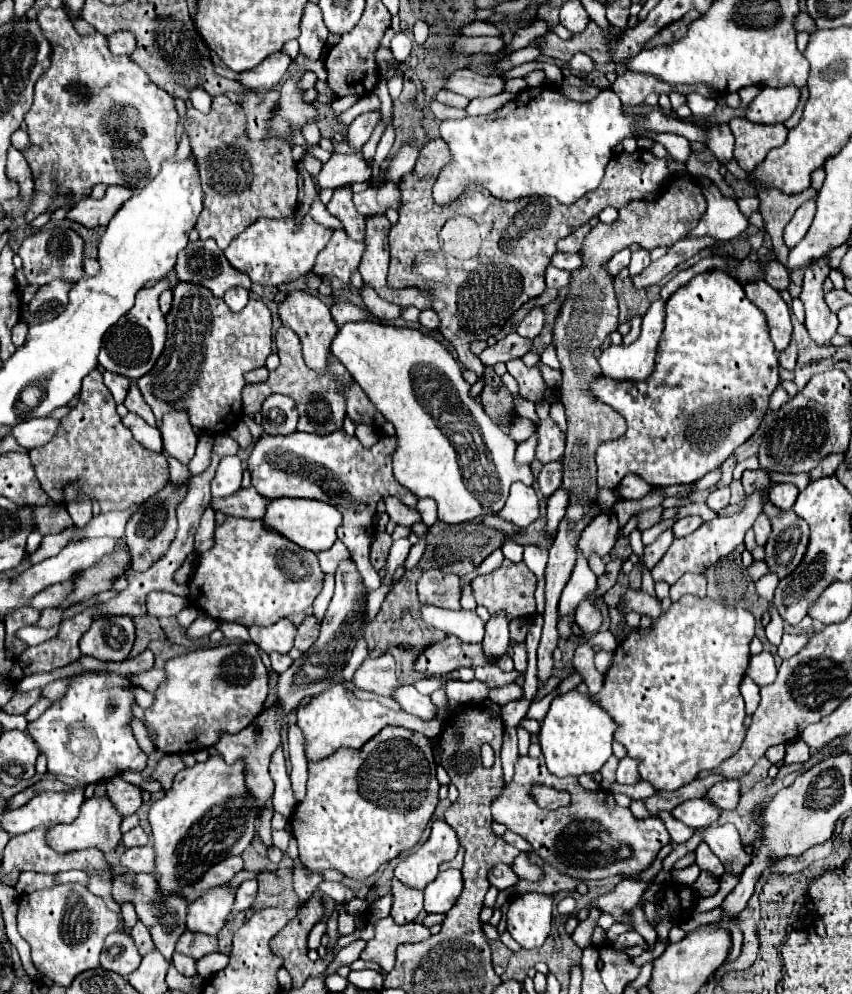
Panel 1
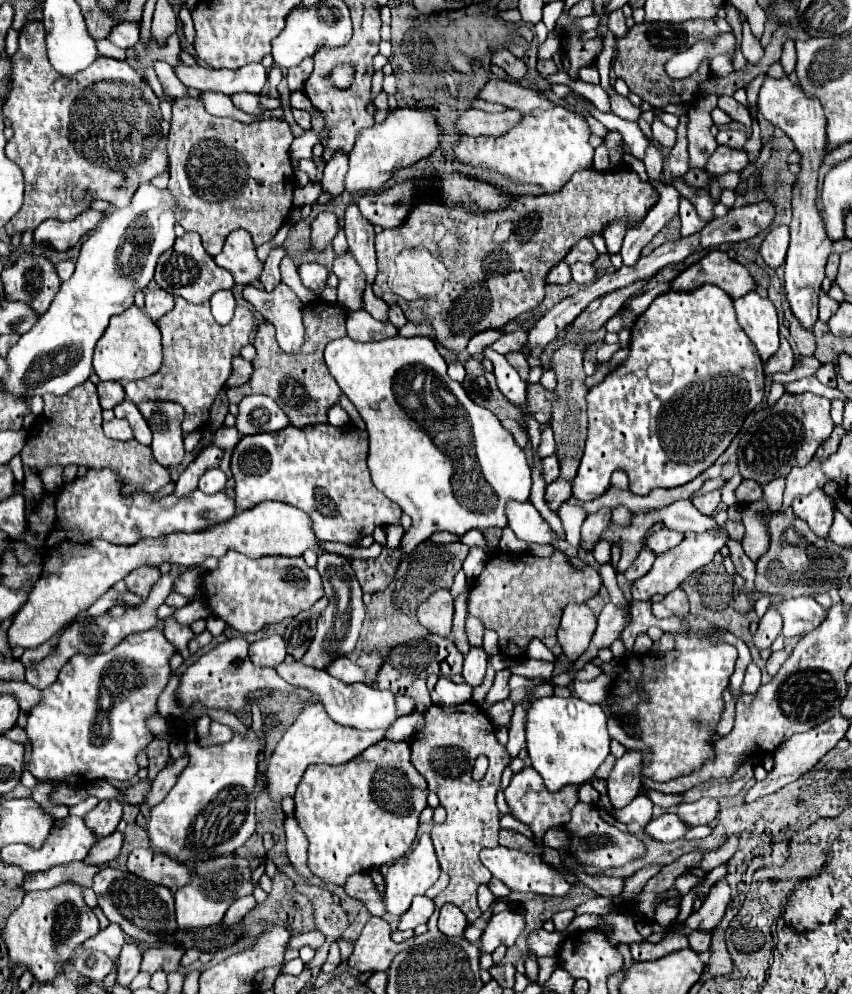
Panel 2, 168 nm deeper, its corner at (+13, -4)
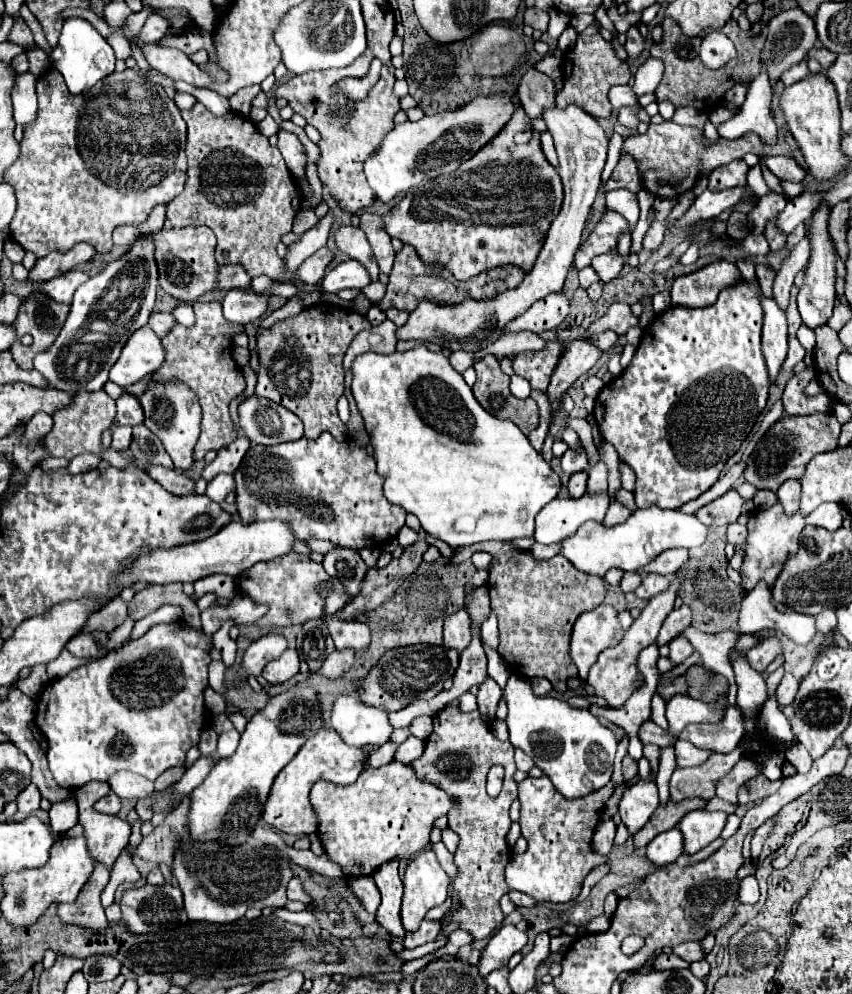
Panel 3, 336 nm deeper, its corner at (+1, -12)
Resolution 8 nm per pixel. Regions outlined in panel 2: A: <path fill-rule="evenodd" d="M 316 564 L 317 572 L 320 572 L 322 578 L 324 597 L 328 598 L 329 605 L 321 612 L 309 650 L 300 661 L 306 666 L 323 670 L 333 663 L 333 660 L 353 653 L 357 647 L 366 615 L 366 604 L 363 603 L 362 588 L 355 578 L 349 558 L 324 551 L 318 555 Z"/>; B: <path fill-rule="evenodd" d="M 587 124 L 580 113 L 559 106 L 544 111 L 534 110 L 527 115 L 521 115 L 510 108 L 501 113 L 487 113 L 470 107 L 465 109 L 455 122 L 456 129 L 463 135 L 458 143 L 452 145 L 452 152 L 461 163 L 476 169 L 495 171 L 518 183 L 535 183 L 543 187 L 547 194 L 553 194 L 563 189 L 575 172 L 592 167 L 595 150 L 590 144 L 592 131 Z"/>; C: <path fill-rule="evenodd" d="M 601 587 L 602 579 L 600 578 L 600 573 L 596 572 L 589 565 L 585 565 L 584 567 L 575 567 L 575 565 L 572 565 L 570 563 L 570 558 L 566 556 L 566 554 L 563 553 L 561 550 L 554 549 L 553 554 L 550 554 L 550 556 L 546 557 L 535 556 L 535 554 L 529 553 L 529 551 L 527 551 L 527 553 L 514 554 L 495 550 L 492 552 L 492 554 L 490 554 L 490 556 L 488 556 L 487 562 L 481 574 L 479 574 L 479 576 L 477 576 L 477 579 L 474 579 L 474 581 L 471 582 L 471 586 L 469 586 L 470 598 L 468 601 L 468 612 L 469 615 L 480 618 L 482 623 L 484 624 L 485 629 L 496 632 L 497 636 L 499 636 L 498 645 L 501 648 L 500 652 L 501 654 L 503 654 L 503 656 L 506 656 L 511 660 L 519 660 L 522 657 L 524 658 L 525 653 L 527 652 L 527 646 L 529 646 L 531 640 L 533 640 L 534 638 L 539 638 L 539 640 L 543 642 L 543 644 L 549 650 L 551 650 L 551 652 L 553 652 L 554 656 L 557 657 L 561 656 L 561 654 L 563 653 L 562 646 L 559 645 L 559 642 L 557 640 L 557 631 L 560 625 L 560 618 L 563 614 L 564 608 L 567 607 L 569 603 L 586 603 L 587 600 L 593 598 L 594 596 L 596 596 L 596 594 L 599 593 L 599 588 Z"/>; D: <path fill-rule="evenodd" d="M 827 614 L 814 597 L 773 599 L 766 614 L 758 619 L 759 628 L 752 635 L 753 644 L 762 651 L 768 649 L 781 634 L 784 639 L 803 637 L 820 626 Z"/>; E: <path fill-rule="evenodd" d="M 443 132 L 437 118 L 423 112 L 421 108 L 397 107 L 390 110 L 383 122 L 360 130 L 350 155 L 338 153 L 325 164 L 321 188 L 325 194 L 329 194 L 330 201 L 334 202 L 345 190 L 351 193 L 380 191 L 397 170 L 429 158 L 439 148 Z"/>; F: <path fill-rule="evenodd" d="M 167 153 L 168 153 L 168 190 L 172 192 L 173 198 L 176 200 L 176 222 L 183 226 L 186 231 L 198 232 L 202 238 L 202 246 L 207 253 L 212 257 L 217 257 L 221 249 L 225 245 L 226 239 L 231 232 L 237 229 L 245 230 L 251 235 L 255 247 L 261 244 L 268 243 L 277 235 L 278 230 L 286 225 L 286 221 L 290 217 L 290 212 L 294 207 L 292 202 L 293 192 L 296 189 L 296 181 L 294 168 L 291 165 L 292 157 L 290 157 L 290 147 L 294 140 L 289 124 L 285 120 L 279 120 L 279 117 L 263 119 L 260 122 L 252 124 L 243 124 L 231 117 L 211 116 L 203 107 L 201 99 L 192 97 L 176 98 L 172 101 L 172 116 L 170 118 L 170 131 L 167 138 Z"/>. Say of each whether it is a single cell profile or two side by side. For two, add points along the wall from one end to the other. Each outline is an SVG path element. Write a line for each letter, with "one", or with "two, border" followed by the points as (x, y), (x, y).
A: one
B: two, border (522, 115), (519, 123), (500, 135), (488, 136), (482, 134), (475, 136), (463, 134)
C: one
D: two, border (779, 600), (777, 611), (781, 618), (781, 633)
E: two, border (348, 155), (347, 170), (344, 178), (344, 187), (346, 189)
F: one

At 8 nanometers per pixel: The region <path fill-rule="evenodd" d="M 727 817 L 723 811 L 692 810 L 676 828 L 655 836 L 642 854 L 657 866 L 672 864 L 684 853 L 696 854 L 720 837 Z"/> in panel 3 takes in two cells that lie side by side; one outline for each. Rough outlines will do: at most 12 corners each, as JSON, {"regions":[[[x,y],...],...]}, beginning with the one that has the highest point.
{"regions":[[[698,809],[677,828],[684,853],[696,854],[720,837],[728,815]],[[679,828],[658,834],[642,854],[657,866],[684,854]]]}

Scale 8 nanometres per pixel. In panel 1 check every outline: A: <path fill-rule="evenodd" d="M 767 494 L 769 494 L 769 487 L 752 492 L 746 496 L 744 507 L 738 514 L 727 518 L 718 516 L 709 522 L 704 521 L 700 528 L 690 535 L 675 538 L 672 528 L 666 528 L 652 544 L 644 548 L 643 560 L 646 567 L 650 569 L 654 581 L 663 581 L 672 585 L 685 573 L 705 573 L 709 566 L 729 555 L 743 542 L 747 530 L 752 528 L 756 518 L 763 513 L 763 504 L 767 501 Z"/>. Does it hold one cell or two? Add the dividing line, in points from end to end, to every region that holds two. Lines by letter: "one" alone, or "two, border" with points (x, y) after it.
A: two, border (675, 538), (663, 554), (651, 569)

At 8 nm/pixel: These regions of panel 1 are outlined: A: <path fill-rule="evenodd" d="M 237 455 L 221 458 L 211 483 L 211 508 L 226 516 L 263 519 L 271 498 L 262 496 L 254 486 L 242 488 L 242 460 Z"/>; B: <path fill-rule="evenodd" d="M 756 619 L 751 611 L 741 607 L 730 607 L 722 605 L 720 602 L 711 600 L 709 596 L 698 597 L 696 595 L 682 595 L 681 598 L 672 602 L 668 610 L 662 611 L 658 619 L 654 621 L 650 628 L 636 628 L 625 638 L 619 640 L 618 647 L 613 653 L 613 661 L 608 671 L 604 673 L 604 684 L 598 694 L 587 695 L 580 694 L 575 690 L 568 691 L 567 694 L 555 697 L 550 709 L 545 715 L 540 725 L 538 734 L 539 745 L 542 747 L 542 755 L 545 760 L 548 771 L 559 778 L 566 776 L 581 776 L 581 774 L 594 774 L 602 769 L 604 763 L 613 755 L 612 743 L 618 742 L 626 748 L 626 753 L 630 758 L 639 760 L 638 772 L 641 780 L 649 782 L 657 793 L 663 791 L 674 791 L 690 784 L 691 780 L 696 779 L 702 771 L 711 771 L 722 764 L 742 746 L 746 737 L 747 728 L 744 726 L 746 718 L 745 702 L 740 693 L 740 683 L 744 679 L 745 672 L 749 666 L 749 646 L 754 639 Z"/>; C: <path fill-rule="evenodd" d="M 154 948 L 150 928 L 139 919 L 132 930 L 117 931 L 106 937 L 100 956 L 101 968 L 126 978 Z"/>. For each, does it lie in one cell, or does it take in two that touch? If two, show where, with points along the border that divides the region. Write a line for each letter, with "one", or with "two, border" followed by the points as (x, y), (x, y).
A: two, border (241, 487), (232, 495), (221, 498), (212, 497)
B: two, border (589, 695), (616, 724), (612, 734), (615, 740)
C: two, border (129, 931), (128, 933), (133, 939), (134, 945), (143, 956)

